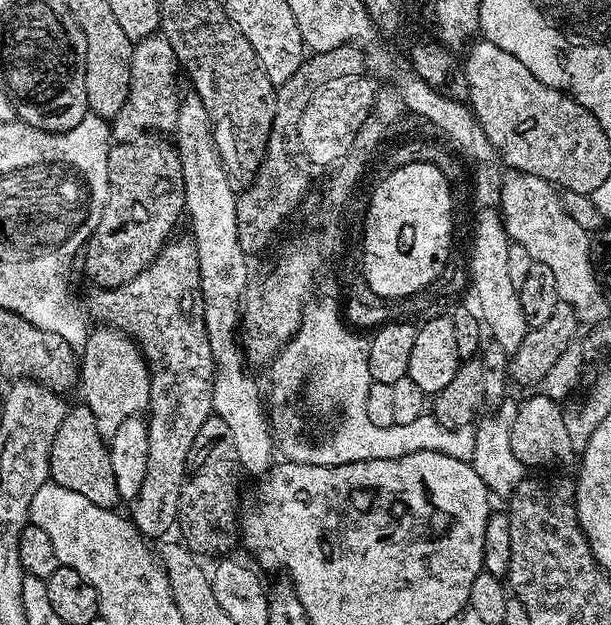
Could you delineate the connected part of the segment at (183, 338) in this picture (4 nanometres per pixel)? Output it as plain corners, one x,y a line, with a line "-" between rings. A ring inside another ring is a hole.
193,237
167,241
147,270
128,284
111,290
95,289
90,298
90,314
95,323
105,324
135,339
150,368
148,407
148,472
140,492
133,499
135,528
147,539
161,539
178,520
182,483
186,481
186,461
196,440
196,432
214,408
214,357
206,327
189,314
189,302
201,291
200,260

